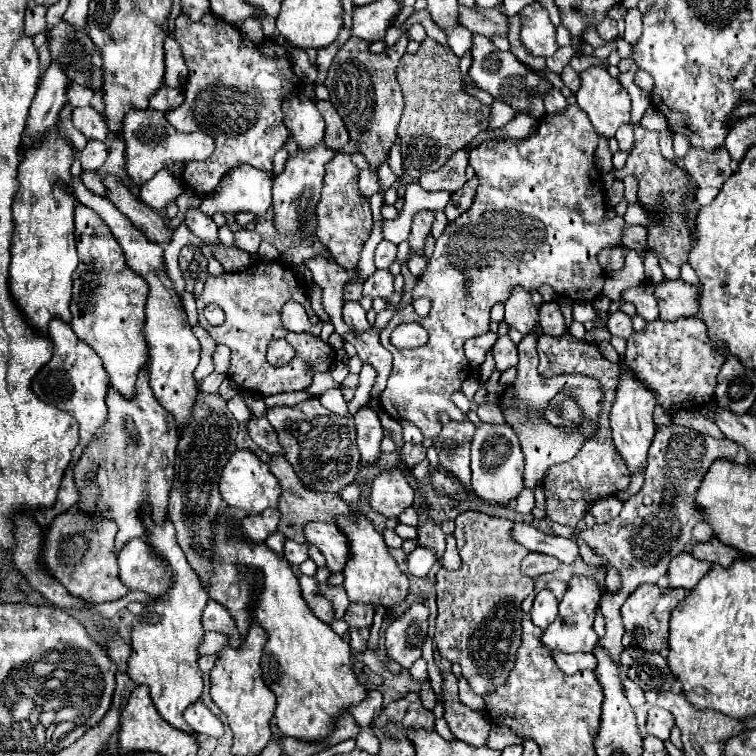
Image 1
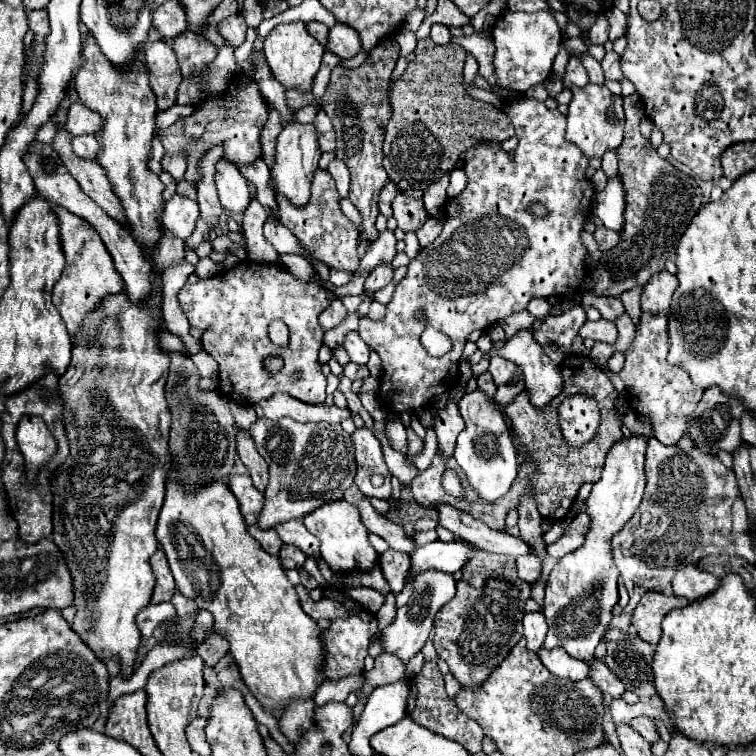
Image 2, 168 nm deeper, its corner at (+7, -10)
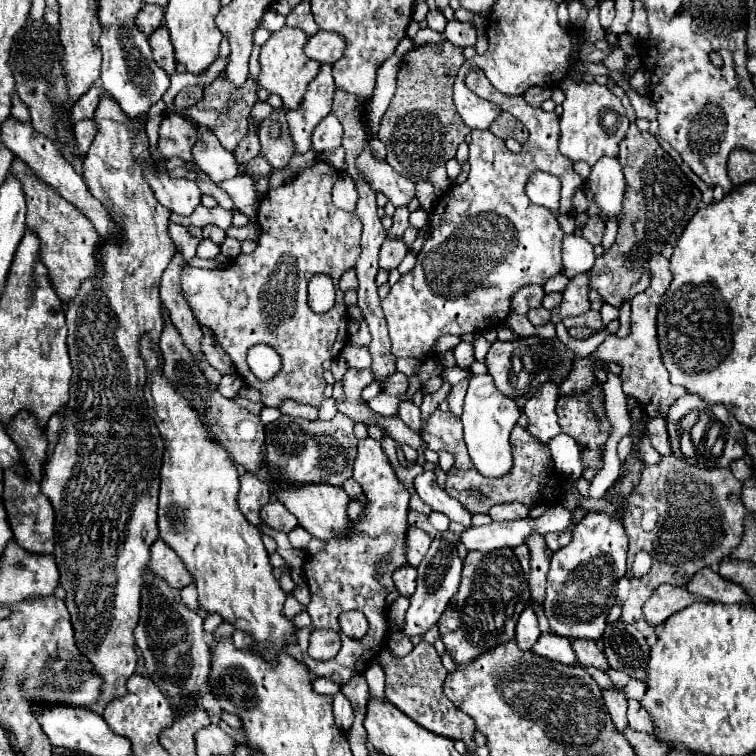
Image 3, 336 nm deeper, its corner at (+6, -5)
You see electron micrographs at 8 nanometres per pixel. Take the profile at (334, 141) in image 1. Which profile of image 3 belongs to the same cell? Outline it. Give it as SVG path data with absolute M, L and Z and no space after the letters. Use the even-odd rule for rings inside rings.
M326 115L314 129L312 133L312 149L322 153L322 151L332 151L340 147L342 141L342 127L336 115Z

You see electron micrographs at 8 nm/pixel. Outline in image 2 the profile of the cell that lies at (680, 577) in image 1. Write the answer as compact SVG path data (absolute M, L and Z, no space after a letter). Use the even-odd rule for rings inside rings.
M679 568L673 578L673 594L679 598L685 598L689 602L699 600L707 594L711 594L719 586L719 578L711 576L709 572L703 572L699 568Z

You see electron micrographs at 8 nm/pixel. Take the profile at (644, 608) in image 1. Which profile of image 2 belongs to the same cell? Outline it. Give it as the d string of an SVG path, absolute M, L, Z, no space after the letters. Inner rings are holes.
M647 592L631 616L631 624L637 630L637 636L643 642L655 646L659 642L659 636L661 636L661 620L665 618L665 614L673 608L683 606L683 604L685 602L679 600L677 596Z

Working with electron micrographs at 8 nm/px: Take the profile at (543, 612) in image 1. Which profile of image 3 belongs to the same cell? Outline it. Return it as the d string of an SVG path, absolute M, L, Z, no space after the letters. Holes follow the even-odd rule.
M526 605L520 619L518 619L518 623L516 623L514 641L522 651L528 651L528 649L532 649L532 645L536 643L538 637L540 637L540 629L538 629L536 613L530 605Z

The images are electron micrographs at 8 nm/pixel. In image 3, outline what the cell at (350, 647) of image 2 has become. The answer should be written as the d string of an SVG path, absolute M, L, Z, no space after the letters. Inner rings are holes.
M368 437L358 441L358 455L354 463L352 479L362 487L366 497L364 513L358 521L352 521L352 529L348 531L346 539L332 539L328 541L316 555L310 555L304 563L304 575L310 589L310 603L306 611L312 617L312 627L296 629L296 639L302 649L302 661L316 677L328 677L340 685L348 683L352 675L362 673L370 659L378 655L384 647L388 637L388 619L386 619L386 597L394 591L392 573L404 565L406 561L406 531L408 531L408 499L410 493L404 485L396 479L388 457L384 455L380 441ZM342 611L362 611L370 621L370 631L362 639L350 639L342 635L338 625L338 615ZM314 629L332 629L342 639L342 649L334 659L328 661L314 661L306 649L308 639Z

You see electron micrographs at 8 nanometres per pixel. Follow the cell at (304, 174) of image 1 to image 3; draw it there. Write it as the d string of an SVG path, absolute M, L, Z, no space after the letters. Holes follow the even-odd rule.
M320 67L320 73L314 77L314 81L308 83L304 103L296 111L288 111L286 119L296 143L296 153L310 151L310 135L314 127L330 113L334 91L336 85L332 79L332 69Z

